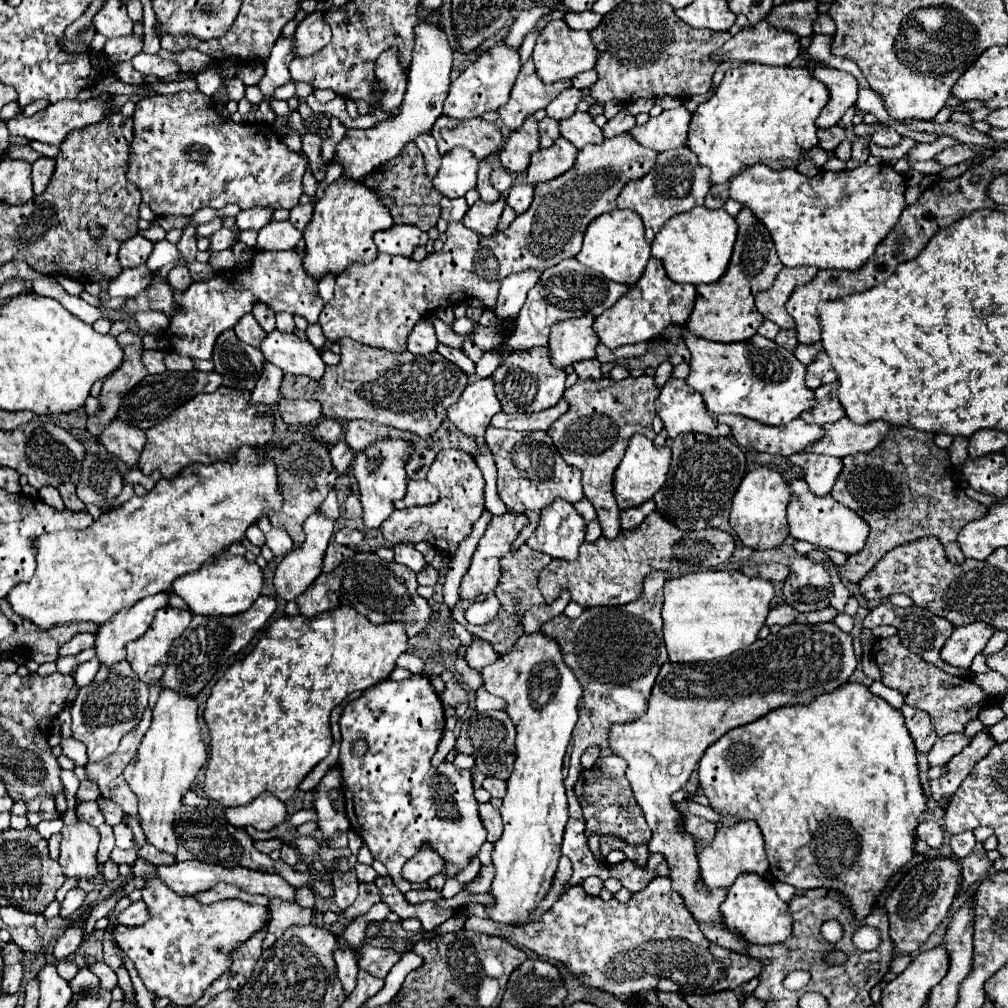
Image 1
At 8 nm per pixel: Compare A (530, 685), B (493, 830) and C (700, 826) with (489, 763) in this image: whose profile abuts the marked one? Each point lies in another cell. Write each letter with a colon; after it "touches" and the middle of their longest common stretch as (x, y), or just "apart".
A: touches (514, 741)
B: apart
C: apart

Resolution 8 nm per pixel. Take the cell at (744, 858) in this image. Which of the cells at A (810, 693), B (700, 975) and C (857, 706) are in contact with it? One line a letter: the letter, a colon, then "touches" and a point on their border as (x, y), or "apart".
A: touches (700, 872)
B: apart
C: touches (763, 841)

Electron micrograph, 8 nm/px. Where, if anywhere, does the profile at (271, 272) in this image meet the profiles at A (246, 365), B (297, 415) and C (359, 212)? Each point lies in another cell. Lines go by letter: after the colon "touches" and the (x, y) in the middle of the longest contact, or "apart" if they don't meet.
A: touches (216, 339)
B: apart
C: touches (306, 271)

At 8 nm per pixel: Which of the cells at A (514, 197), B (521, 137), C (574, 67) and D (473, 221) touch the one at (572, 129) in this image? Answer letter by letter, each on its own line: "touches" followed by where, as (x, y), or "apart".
A: apart
B: apart
C: apart
D: apart

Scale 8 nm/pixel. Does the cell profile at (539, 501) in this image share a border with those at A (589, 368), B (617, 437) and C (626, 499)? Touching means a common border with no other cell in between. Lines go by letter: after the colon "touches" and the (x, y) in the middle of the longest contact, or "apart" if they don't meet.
A: apart
B: touches (567, 462)
C: apart

